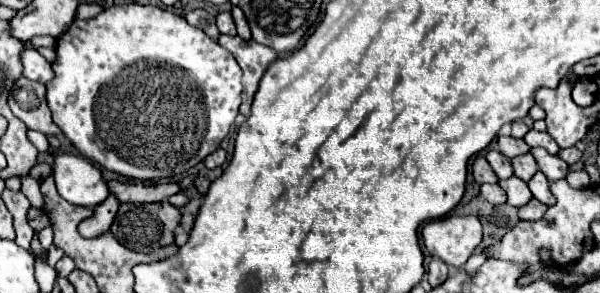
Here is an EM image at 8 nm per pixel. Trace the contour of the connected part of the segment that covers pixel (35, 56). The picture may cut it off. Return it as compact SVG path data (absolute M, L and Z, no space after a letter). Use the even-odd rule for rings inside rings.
M26 47L22 53L22 65L24 65L24 77L38 83L48 83L54 77L52 65L32 47Z

